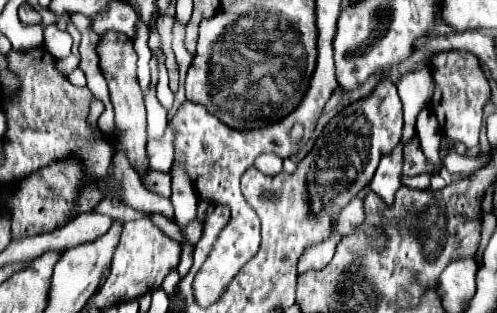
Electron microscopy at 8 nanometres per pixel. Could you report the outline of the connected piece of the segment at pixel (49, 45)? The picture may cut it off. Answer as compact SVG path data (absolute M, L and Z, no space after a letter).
M50 24L44 28L44 48L54 58L66 58L72 48L72 38L68 32L62 32L54 24Z

